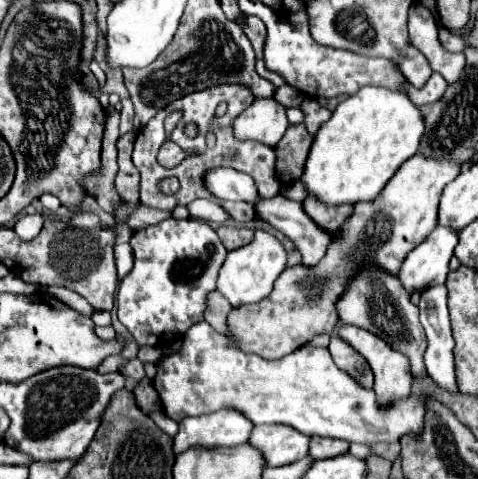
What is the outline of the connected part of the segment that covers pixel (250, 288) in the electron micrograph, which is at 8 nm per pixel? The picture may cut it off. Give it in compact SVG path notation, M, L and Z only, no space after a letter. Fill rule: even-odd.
M256 231L252 243L248 243L246 247L240 247L236 251L228 251L226 261L218 275L216 289L228 299L228 303L232 307L240 307L244 303L246 305L258 303L272 291L274 281L284 271L284 267L286 267L286 251L280 245L280 241L266 231Z

